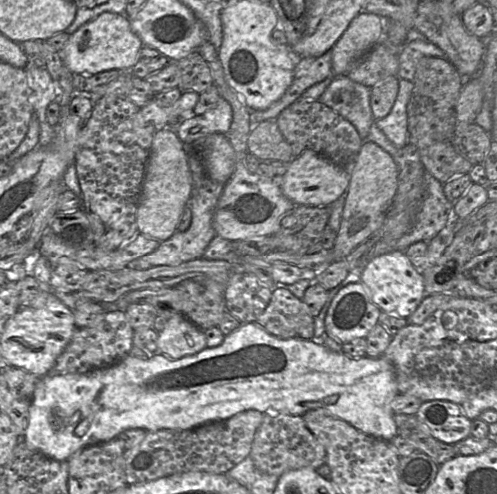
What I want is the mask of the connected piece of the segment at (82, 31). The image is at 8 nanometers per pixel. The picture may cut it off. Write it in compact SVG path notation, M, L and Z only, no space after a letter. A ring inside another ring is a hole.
M104 12L79 27L61 51L57 51L64 65L75 74L94 75L108 70L130 71L135 65L143 46L133 32L125 14Z

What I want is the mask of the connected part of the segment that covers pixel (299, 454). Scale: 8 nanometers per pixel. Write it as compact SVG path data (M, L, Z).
M281 413L264 414L254 436L250 457L259 471L278 477L290 470L303 467L317 469L326 464L325 448L307 428L303 417Z

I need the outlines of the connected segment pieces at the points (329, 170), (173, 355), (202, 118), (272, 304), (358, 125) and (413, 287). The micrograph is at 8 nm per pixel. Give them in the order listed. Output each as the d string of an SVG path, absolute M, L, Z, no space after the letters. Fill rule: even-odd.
M313 150L294 157L280 178L283 195L296 206L330 207L349 187L349 169L339 166Z
M182 314L169 318L158 333L157 353L173 360L195 355L205 348L207 343L204 331Z
M220 97L216 105L205 113L181 121L175 129L176 134L186 146L196 147L198 141L210 134L227 134L232 116L230 103Z
M283 287L273 289L267 307L255 323L281 339L311 340L314 337L314 318L306 305Z
M345 75L335 76L326 90L318 99L337 114L348 120L358 131L361 139L365 142L371 126L376 122L370 106L371 88L352 81Z
M393 251L371 259L364 267L361 283L382 312L402 318L410 317L426 297L423 273L413 266L404 251Z

